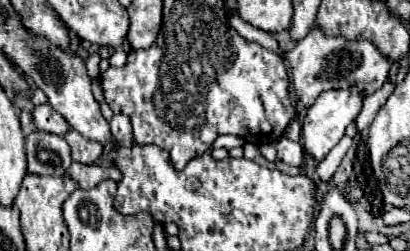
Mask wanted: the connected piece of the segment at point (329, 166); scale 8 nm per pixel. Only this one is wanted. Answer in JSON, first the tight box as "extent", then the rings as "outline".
{"extent":[315,135,351,181],"outline":[[[345,135],[345,137],[329,151],[329,155],[319,163],[319,167],[317,167],[317,177],[315,177],[315,179],[319,179],[319,181],[329,181],[329,179],[333,177],[335,169],[339,167],[341,159],[343,159],[343,155],[347,153],[349,147],[351,147],[351,137]]]}

